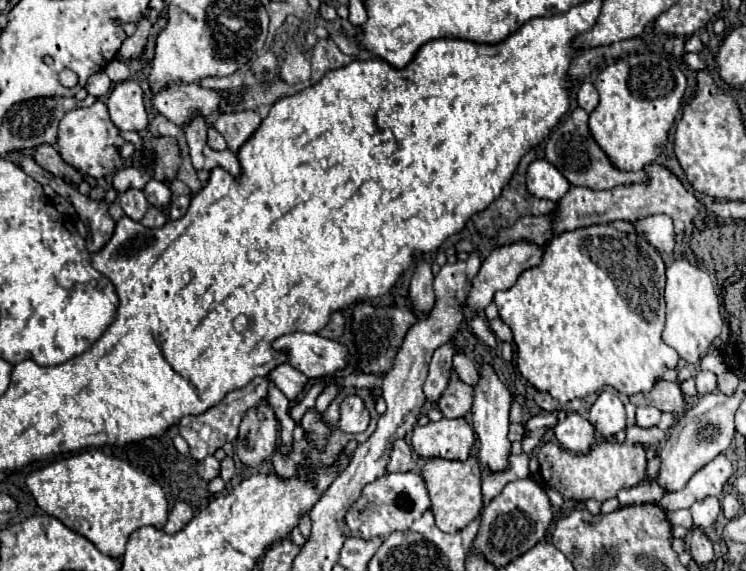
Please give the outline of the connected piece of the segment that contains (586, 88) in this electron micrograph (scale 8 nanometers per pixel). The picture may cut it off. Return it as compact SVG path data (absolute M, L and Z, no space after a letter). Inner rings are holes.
M582 82L578 86L578 94L576 94L578 106L582 106L586 112L592 112L598 106L598 92L594 88L592 82Z

